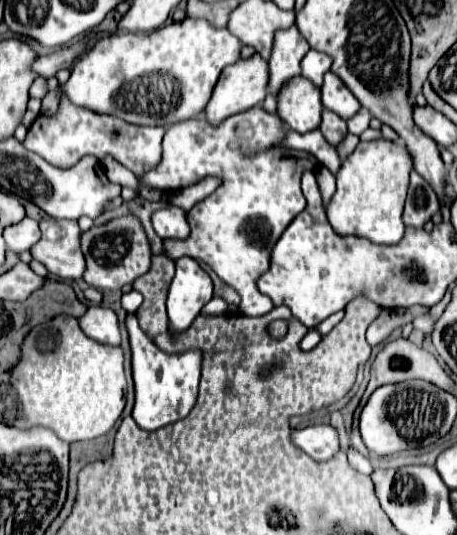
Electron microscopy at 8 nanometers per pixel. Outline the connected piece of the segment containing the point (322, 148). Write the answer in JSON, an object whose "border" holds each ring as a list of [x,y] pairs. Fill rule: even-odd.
{"border":[[[320,129],[308,131],[308,133],[296,133],[296,131],[288,131],[286,137],[286,147],[298,149],[298,151],[310,151],[324,167],[328,167],[334,175],[340,169],[340,157],[336,153],[336,149],[324,139],[324,135],[320,133]]]}

